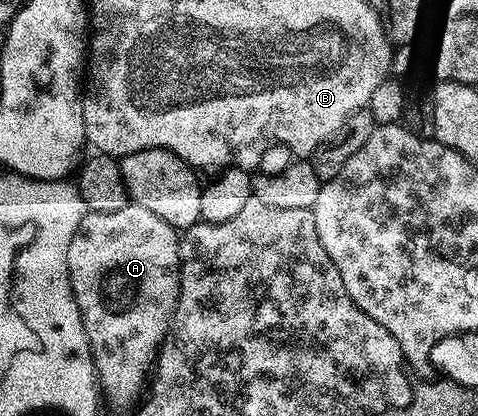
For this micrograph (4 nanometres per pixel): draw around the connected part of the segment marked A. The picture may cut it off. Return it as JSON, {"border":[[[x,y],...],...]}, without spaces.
{"border":[[[128,202],[121,210],[113,210],[113,214],[104,212],[88,212],[81,218],[81,226],[77,226],[77,234],[73,234],[73,242],[69,242],[69,274],[71,285],[77,306],[81,310],[83,325],[87,331],[87,337],[91,343],[91,356],[95,360],[95,371],[99,377],[104,391],[119,400],[127,400],[130,396],[138,397],[144,387],[147,373],[154,363],[159,350],[159,345],[167,337],[167,331],[171,328],[171,320],[175,316],[175,310],[179,302],[179,242],[180,233],[169,222],[157,218],[157,214],[145,210],[145,206]]]}

